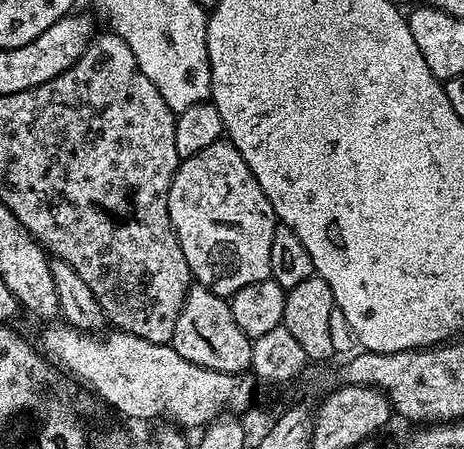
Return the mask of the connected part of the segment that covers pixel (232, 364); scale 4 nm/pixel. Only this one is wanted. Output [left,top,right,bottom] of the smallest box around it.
[170,283,252,374]

